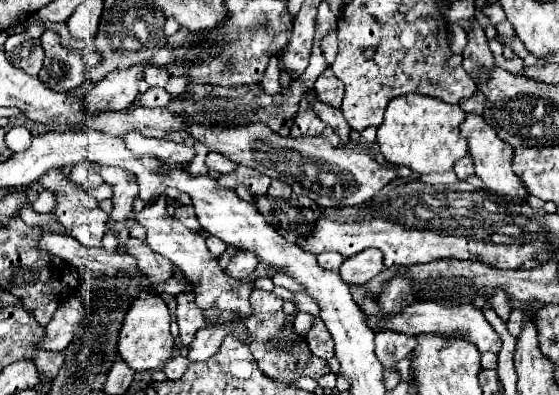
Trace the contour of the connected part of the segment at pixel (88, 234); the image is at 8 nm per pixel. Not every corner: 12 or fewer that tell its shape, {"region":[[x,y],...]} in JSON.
{"region":[[60,169],[40,177],[56,217],[82,245],[102,249],[110,229],[98,201]]}

